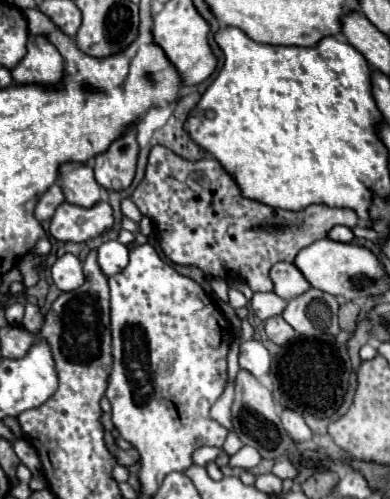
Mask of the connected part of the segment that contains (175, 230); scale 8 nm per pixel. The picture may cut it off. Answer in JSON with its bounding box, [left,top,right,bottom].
[132,146,358,292]

